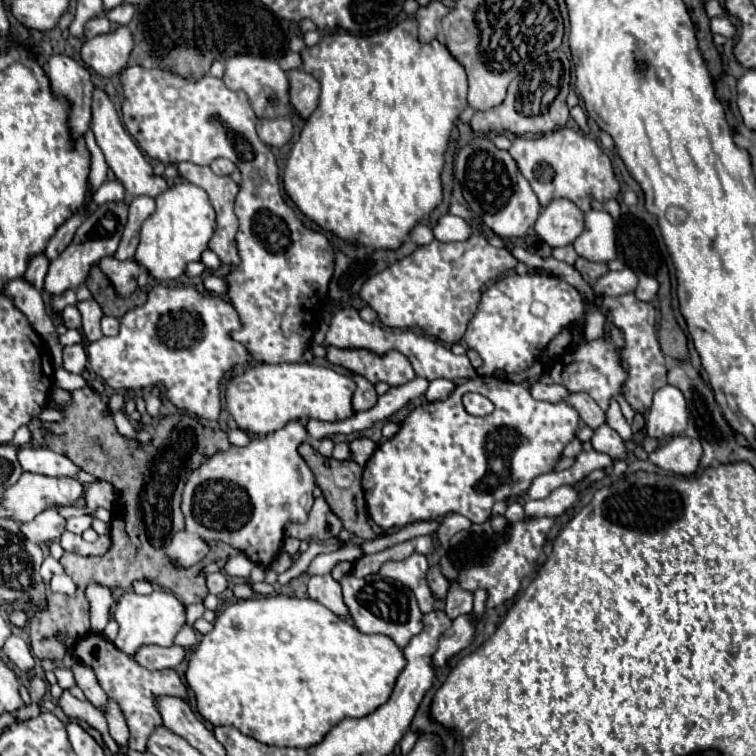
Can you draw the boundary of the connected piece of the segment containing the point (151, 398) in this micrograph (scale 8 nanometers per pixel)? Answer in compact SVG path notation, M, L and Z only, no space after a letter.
M153 387L147 395L147 413L157 419L159 415L159 407L161 407L161 389L159 387Z

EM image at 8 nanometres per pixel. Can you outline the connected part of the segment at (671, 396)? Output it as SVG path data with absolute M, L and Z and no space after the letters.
M673 385L657 389L645 423L647 435L667 439L673 435L681 435L685 427L687 427L687 405L683 393Z

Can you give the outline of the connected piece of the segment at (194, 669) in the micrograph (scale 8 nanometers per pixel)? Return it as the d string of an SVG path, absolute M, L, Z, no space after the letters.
M259 597L225 607L213 631L193 651L185 679L197 699L197 711L213 725L237 727L265 745L307 749L345 717L365 717L387 703L395 679L405 667L403 651L387 635L365 635L309 597Z

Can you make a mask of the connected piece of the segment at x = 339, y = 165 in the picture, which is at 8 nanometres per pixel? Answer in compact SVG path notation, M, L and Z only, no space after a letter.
M415 17L403 19L401 23L397 23L395 27L391 27L385 33L373 33L373 35L367 35L367 37L353 35L349 31L325 33L317 45L305 47L301 51L301 59L303 59L301 69L307 71L309 75L313 75L319 81L321 97L319 97L317 109L307 119L299 141L293 145L293 149L289 153L289 161L287 161L287 167L285 167L285 173L283 173L283 185L285 185L287 195L301 209L301 213L305 213L321 229L333 231L335 235L339 235L339 237L343 237L351 243L377 247L377 249L397 249L407 239L413 225L421 217L429 215L441 203L443 155L445 155L445 149L447 149L447 143L449 143L451 129L455 127L455 119L467 107L467 73L465 73L465 67L437 39L433 39L429 43L417 41L417 21L415 21Z

